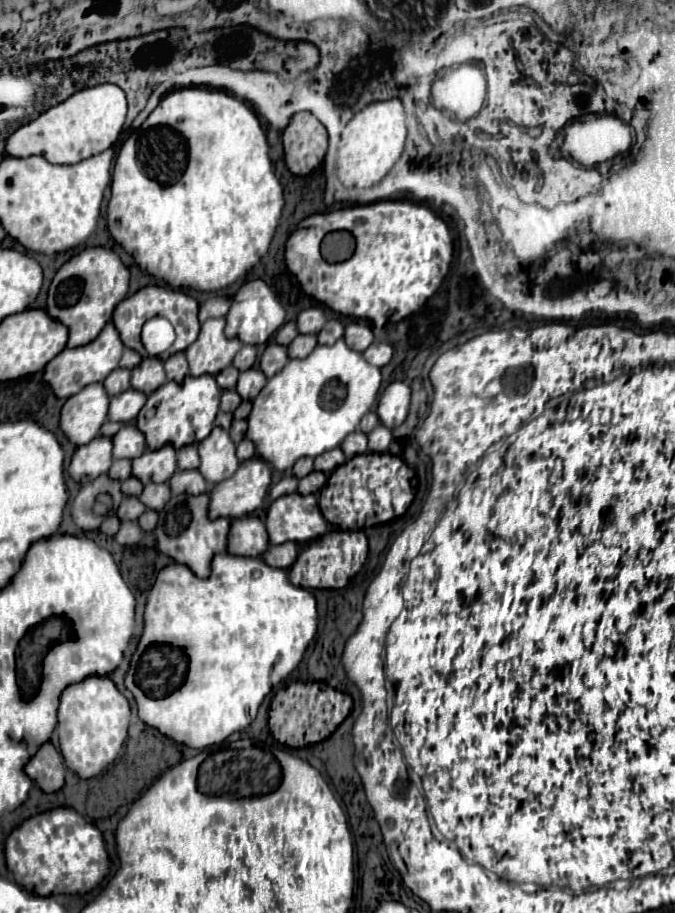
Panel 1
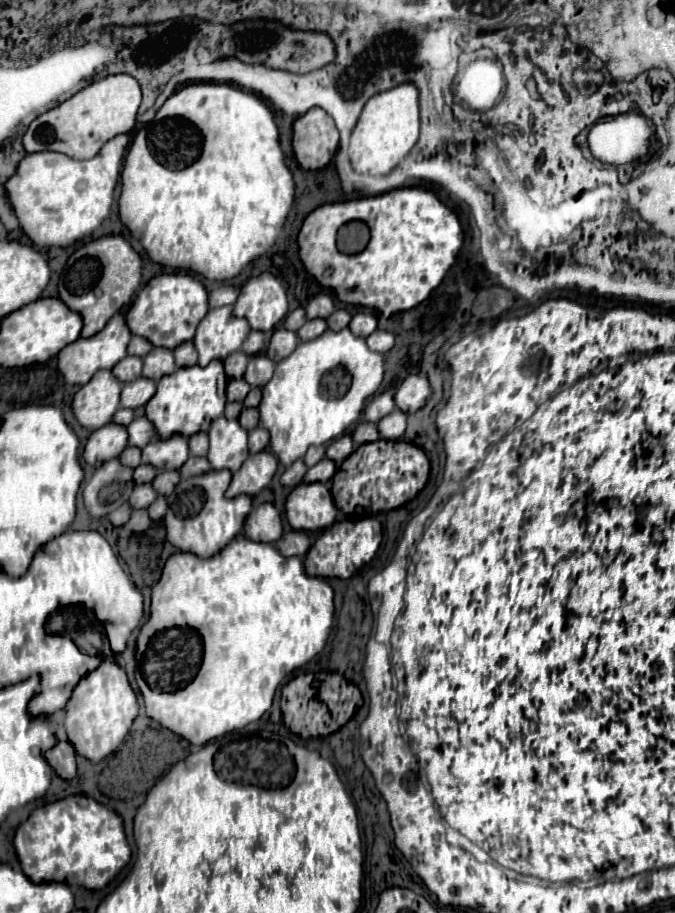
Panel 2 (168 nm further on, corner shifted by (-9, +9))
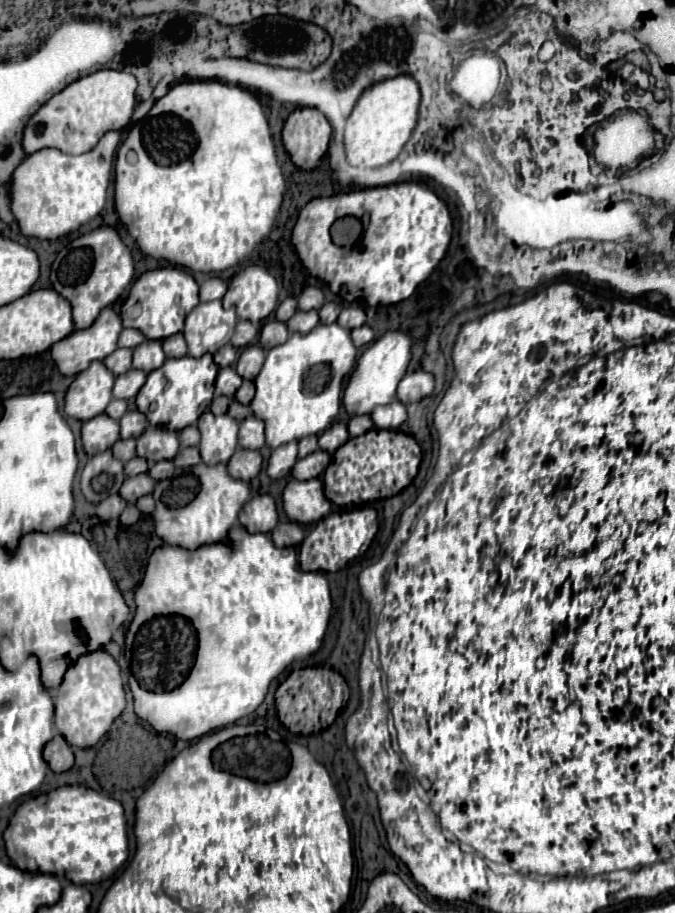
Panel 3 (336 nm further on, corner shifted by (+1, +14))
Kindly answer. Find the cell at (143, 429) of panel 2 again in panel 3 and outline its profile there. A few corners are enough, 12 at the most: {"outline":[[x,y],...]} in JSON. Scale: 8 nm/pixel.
{"outline":[[126,412],[120,438],[138,438],[148,426],[142,412]]}

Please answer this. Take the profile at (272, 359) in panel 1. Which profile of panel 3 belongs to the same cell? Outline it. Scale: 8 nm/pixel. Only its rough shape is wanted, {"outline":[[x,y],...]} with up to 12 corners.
{"outline":[[270,320],[260,330],[260,346],[268,352],[288,340],[284,322]]}

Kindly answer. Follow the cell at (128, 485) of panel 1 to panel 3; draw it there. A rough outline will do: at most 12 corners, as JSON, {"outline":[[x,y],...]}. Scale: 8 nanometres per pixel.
{"outline":[[136,456],[124,464],[126,476],[148,472],[148,462]]}

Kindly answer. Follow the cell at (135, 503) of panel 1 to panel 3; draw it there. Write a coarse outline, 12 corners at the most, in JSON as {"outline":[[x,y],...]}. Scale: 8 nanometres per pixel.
{"outline":[[148,474],[124,480],[120,496],[134,504],[140,496],[150,494],[154,480]]}

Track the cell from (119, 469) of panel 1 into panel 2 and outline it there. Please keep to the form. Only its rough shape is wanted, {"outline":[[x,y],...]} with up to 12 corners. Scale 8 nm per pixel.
{"outline":[[126,447],[120,461],[126,467],[138,467],[142,451]]}

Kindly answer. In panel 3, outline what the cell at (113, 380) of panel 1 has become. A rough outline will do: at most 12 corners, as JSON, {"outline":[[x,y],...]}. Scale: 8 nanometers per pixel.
{"outline":[[118,348],[104,360],[114,376],[132,368],[132,350]]}

